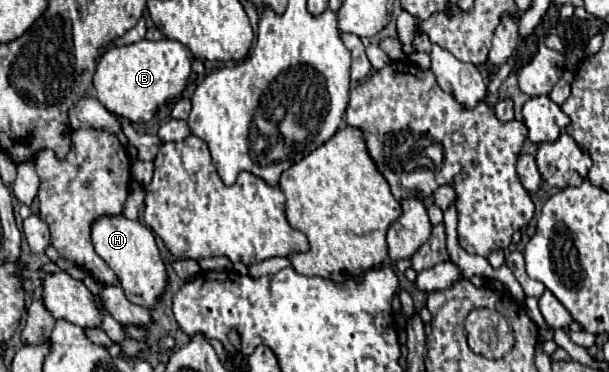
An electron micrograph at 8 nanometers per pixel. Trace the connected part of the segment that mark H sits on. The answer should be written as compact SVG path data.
M124 215L100 217L92 225L92 243L94 243L96 253L118 275L120 287L124 289L126 297L140 307L154 309L168 285L168 273L166 273L166 265L160 257L160 251L156 247L152 231L144 223L130 221Z

